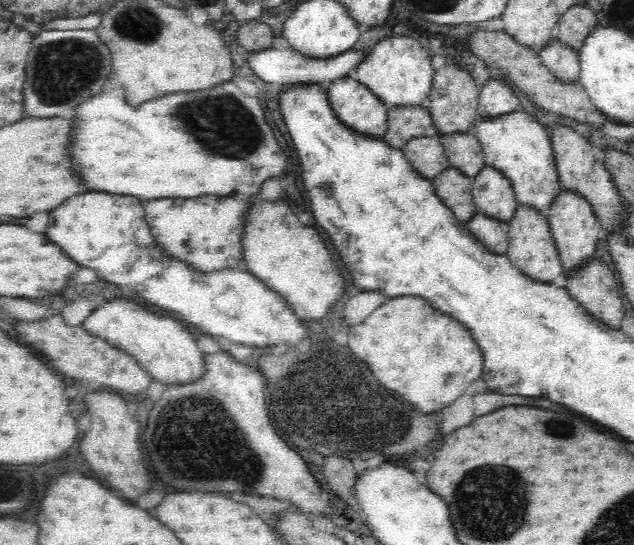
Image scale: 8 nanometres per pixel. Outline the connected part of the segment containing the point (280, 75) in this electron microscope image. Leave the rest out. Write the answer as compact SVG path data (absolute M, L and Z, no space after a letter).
M277 42L272 49L248 57L248 65L254 71L254 79L261 85L267 83L278 87L283 92L288 92L290 86L317 86L326 90L336 80L348 79L366 60L367 54L362 50L344 52L327 60L309 60L296 54L288 46Z

